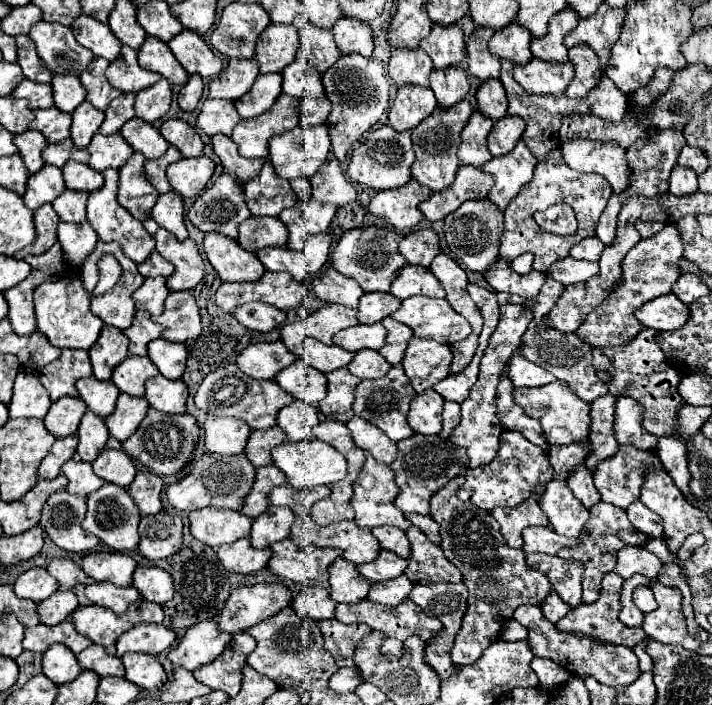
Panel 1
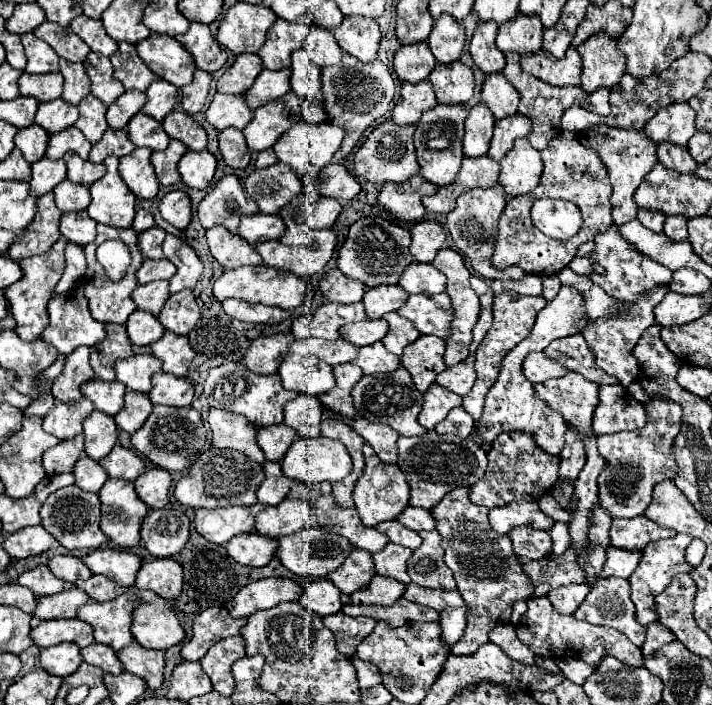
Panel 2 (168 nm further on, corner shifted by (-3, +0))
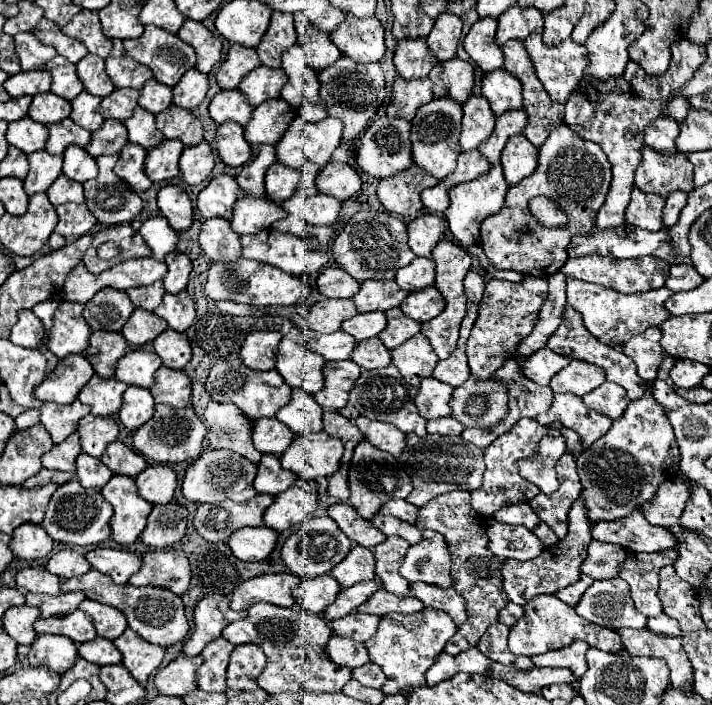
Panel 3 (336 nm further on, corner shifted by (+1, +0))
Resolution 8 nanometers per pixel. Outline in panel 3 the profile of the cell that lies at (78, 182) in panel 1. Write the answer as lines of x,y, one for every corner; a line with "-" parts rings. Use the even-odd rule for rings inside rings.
67,147
63,153
63,175
67,175
73,181
87,181
95,177
97,173
97,163
95,159
81,147

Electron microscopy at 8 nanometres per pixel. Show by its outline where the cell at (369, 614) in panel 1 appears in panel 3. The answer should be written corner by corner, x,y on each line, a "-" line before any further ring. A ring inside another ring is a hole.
377,589
363,605
359,605
359,613
373,615
389,615
389,613
417,613
423,609
423,603
417,597
397,597
385,589

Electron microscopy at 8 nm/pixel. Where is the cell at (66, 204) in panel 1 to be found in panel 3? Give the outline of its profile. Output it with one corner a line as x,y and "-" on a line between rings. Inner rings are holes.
59,175
55,179
55,183
47,189
47,197
49,201
57,207
57,205
63,205
63,203
83,203
83,187
81,183
65,177
65,175

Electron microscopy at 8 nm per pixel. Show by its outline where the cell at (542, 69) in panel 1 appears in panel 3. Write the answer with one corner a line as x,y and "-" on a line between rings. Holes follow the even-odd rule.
531,33
531,35
525,39
525,47
527,47
527,53
531,55
531,61
535,63
537,77
539,77
539,81
543,83
545,91
549,93
551,101
553,101
553,103
565,103
567,97
569,97
569,95
573,93
573,89
577,87
579,79
583,77
585,67
589,65
589,55
587,55
585,45
575,43
571,37
565,39
565,41
561,41
559,45
543,45
541,33

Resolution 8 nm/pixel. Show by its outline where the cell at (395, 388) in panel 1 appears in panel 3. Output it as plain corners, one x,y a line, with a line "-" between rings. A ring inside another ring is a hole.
395,365
383,367
383,369
375,369
375,371
363,371
359,381
355,383
355,389
351,391
349,403
365,417
377,419
377,421
385,421
385,423
393,423
395,427
399,427
403,433
415,433
415,435
425,435
425,423
427,419
423,419
417,413
415,407
415,395
417,395
417,387
407,385
407,381
403,379
403,375
399,373
399,369

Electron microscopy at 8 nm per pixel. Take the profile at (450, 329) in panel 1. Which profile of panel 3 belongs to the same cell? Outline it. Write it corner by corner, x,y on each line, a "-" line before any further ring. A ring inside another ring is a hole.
425,287
411,291
399,307
403,309
403,313
407,313
407,317
413,317
423,323
431,321
445,309
445,299
435,287

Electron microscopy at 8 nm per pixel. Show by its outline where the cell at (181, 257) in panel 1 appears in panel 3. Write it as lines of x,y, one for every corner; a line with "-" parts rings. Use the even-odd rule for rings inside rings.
173,251
165,257
167,273
163,277
163,285
169,293
179,293
187,287
187,279
191,273
191,259
179,251

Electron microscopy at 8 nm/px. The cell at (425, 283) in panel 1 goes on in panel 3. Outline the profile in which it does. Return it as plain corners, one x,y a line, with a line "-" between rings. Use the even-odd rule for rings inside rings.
417,257
413,259
407,267
401,267
395,275
395,281
401,289
413,291
413,289
423,289
435,283
435,263
433,259

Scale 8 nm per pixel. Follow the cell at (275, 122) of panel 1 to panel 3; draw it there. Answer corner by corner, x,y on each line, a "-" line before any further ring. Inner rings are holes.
281,97
269,99
263,105
255,107
253,117
245,127
245,139
251,145
263,145
263,143
275,145
293,119
295,109
291,109
287,101
283,101

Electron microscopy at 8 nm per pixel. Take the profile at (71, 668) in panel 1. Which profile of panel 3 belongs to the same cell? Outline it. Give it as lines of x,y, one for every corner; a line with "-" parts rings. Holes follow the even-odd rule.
39,635
29,649
29,663
43,665
55,673
65,673
77,661
77,645
63,635

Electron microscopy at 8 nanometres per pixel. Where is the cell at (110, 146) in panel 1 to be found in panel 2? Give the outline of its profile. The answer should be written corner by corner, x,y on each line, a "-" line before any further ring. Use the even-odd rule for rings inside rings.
107,129
103,133
103,137
93,145
91,153
89,153
89,161
91,163
103,163
105,157
115,155
115,157
123,157
129,155
135,149
135,145
131,145
131,141
127,139
127,133
115,131
115,129

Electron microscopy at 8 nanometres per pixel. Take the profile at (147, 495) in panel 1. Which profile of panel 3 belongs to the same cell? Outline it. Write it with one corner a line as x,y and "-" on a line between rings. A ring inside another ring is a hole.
149,465
145,471
141,471
137,477
139,495
145,497
149,503
161,503
167,505
173,499
175,487
177,487
177,475
169,465

